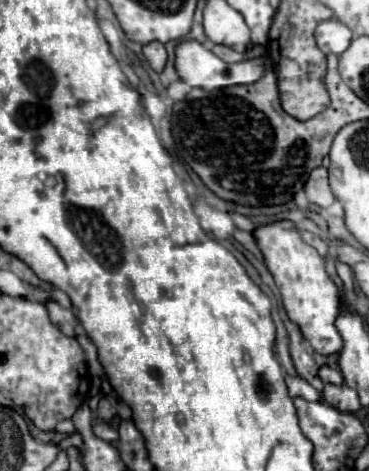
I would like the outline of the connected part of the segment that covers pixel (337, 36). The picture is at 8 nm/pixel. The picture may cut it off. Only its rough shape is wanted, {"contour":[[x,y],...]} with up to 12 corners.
{"contour":[[337,19],[317,25],[315,39],[325,55],[341,55],[353,31]]}

